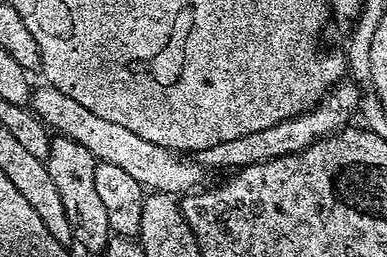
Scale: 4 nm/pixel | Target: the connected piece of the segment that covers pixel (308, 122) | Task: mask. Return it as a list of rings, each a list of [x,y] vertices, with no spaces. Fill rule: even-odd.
[[[340,83],[333,91],[327,93],[314,108],[300,116],[287,119],[285,122],[278,123],[277,126],[271,126],[268,130],[258,131],[257,134],[242,136],[234,142],[217,143],[192,153],[192,163],[205,170],[210,170],[210,168],[238,170],[247,168],[249,165],[264,164],[265,161],[273,161],[279,157],[303,152],[309,145],[334,135],[348,125],[347,118],[354,112],[359,102],[359,94],[353,85],[347,83]]]

